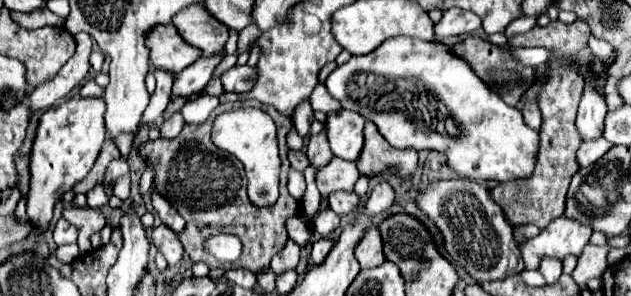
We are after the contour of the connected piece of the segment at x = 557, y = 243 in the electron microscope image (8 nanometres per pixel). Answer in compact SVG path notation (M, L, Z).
M558 217L544 227L536 237L520 245L526 269L538 269L544 257L564 259L566 255L579 257L588 245L592 227L576 223L574 219Z

